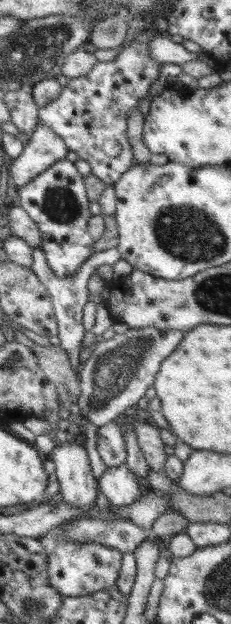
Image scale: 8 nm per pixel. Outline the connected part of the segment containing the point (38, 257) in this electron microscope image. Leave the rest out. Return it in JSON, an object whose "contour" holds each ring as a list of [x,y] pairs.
{"contour":[[[33,248],[32,256],[32,272],[41,280],[41,283],[47,288],[51,296],[51,303],[58,325],[57,336],[60,339],[60,346],[69,354],[70,365],[72,365],[72,369],[76,370],[77,373],[81,367],[78,354],[84,348],[82,338],[84,338],[86,332],[84,325],[82,325],[82,309],[86,302],[88,302],[89,290],[87,282],[99,266],[103,264],[113,265],[115,262],[118,262],[121,258],[119,250],[117,248],[109,248],[108,250],[101,250],[92,254],[72,276],[66,278],[58,278],[58,276],[53,275],[54,272],[48,266],[45,252],[41,248]]]}

